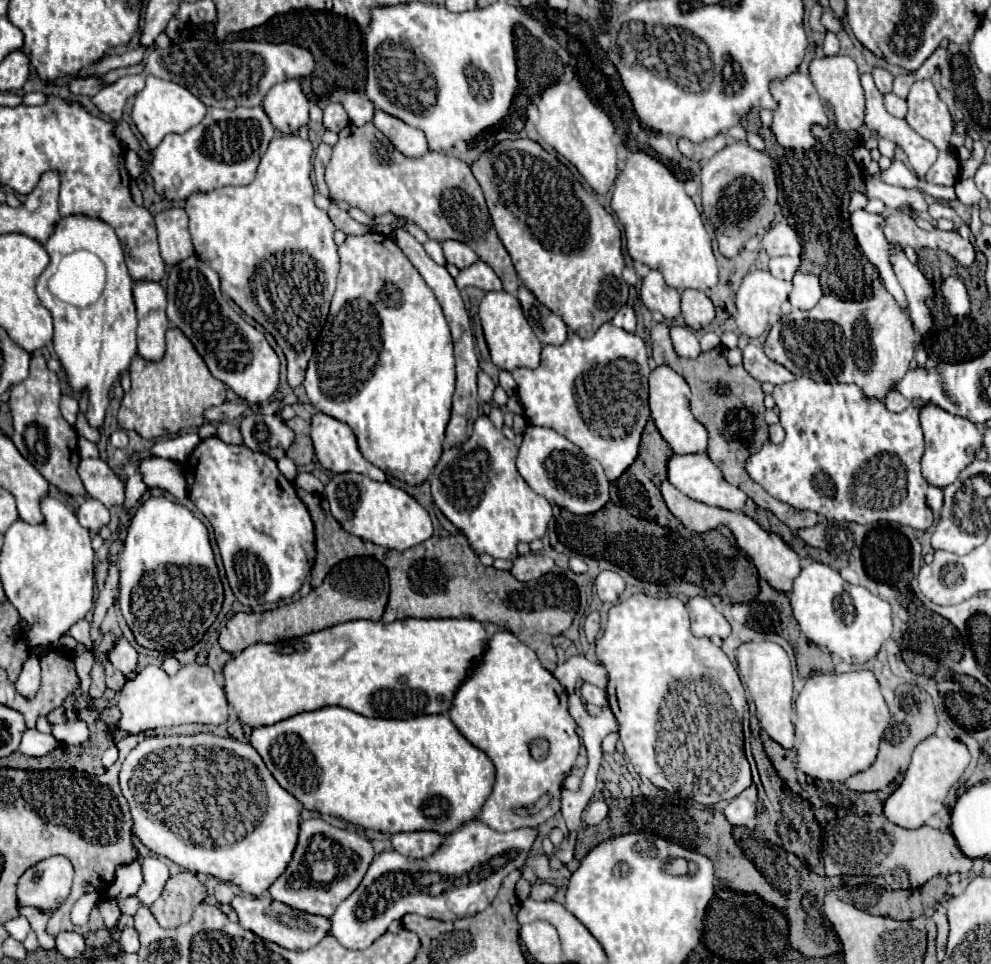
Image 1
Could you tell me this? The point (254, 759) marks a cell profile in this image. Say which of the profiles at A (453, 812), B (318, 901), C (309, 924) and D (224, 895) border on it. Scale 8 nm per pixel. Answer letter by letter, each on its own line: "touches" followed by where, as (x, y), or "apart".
A: touches (274, 777)
B: touches (291, 858)
C: touches (252, 895)
D: touches (225, 881)

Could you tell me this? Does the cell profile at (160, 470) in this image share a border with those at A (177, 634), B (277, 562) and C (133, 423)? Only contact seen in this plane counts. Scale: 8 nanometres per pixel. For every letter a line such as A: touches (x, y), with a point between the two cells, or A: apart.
A: touches (173, 499)
B: touches (185, 483)
C: apart

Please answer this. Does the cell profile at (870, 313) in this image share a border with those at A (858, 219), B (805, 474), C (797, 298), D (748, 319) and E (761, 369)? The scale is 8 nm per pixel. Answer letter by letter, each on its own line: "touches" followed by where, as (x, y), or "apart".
A: touches (893, 298)
B: touches (843, 383)
C: touches (808, 309)
D: touches (767, 330)
E: touches (776, 361)

